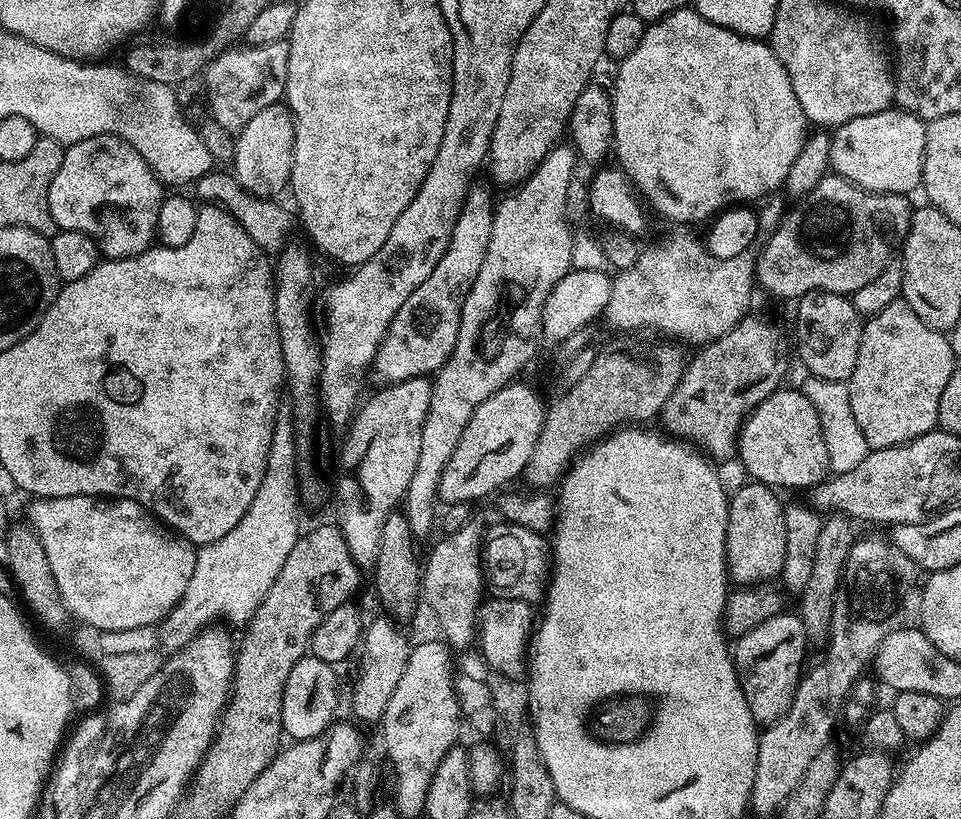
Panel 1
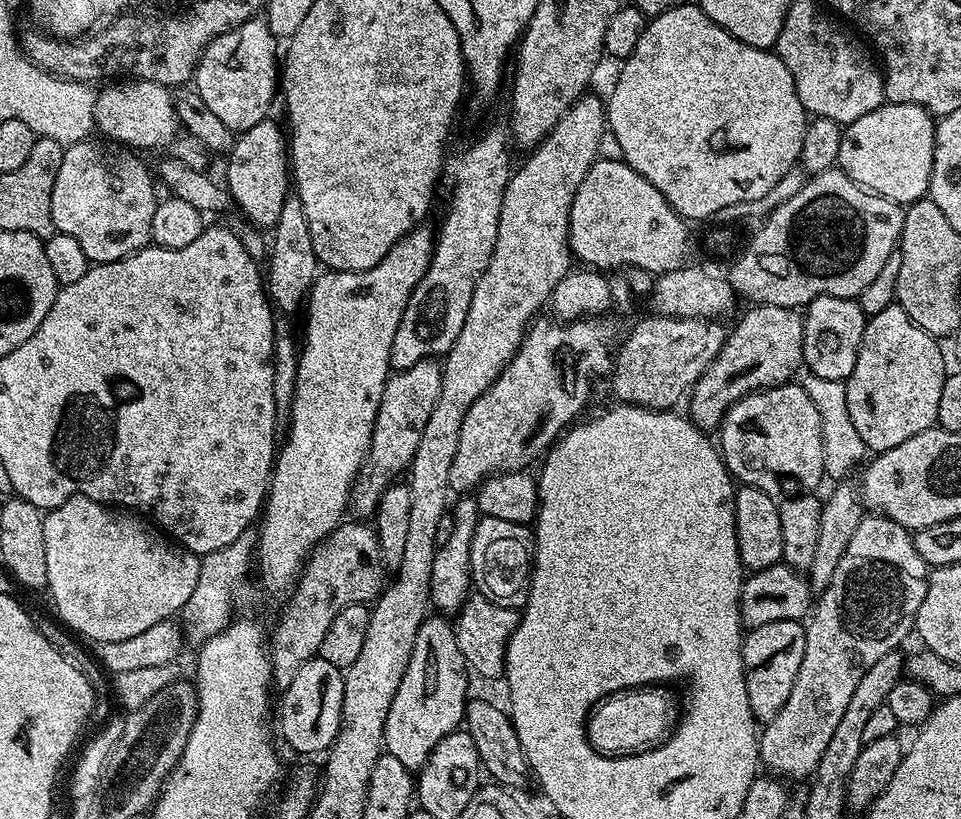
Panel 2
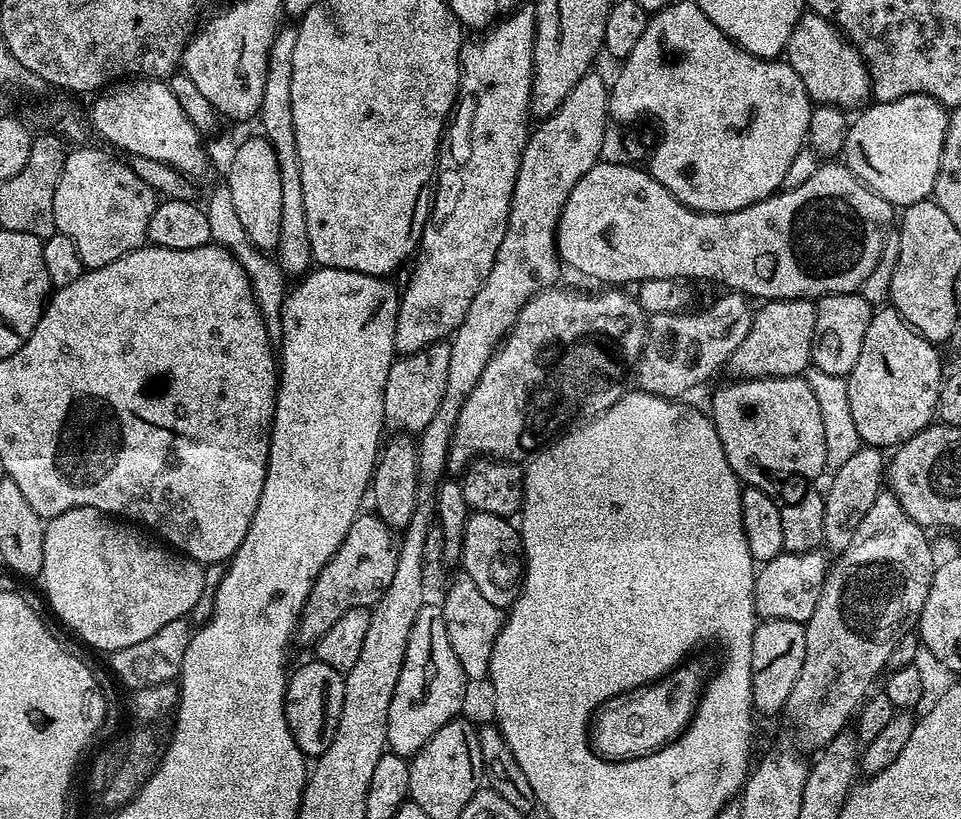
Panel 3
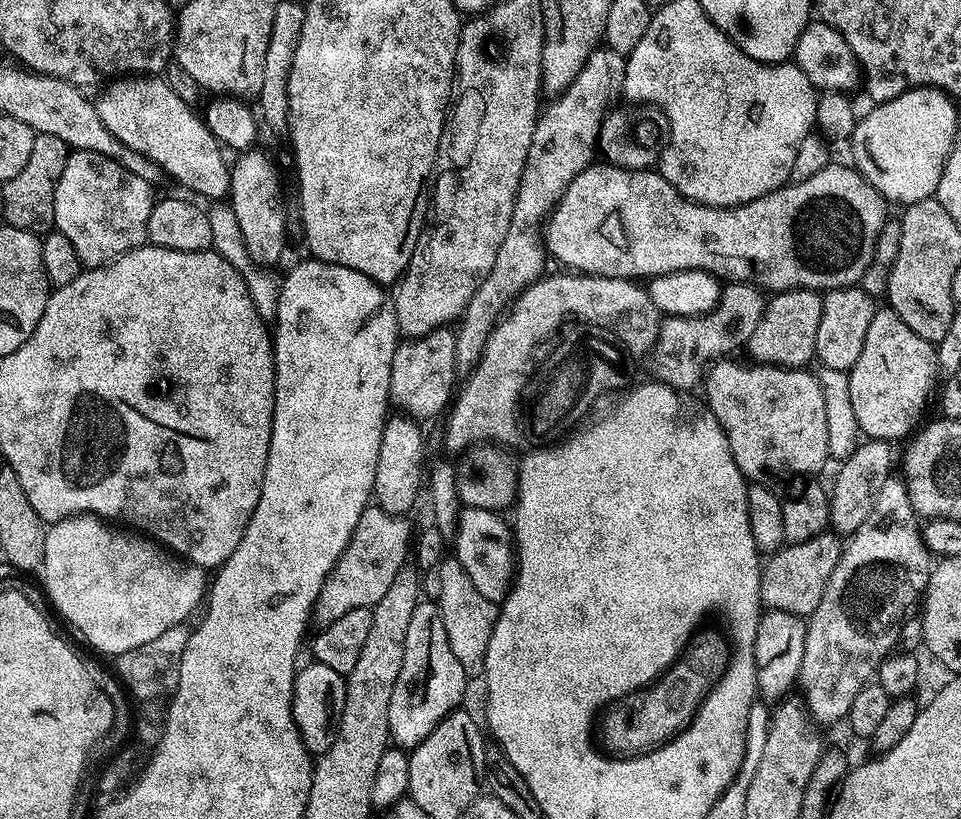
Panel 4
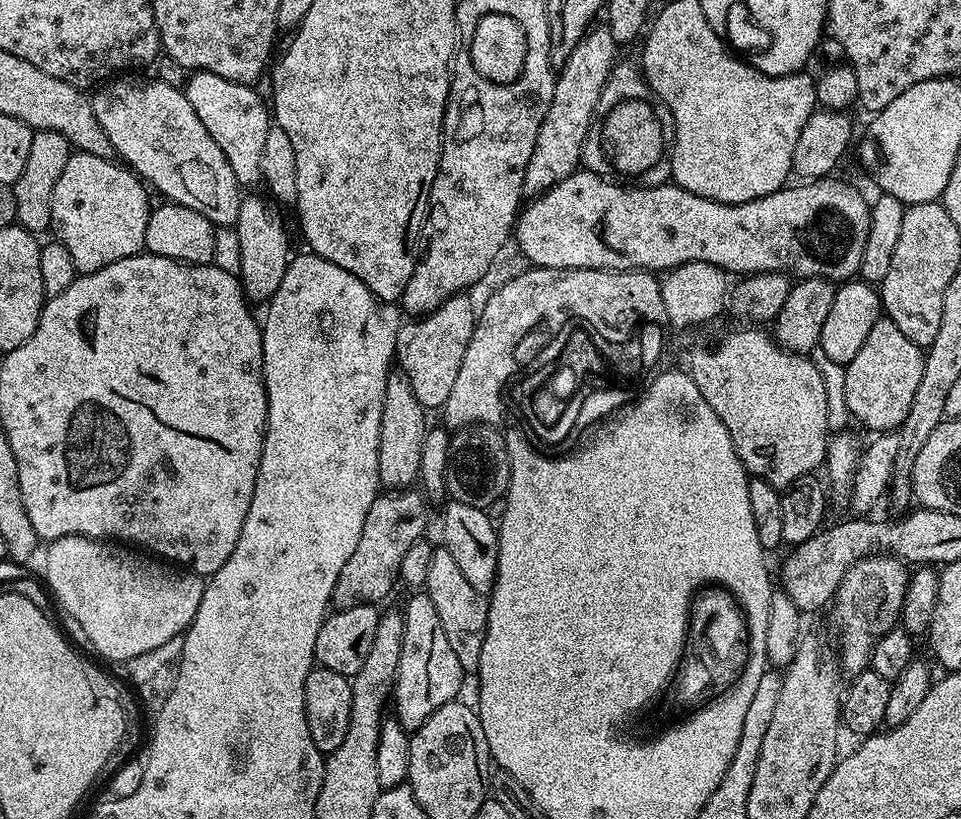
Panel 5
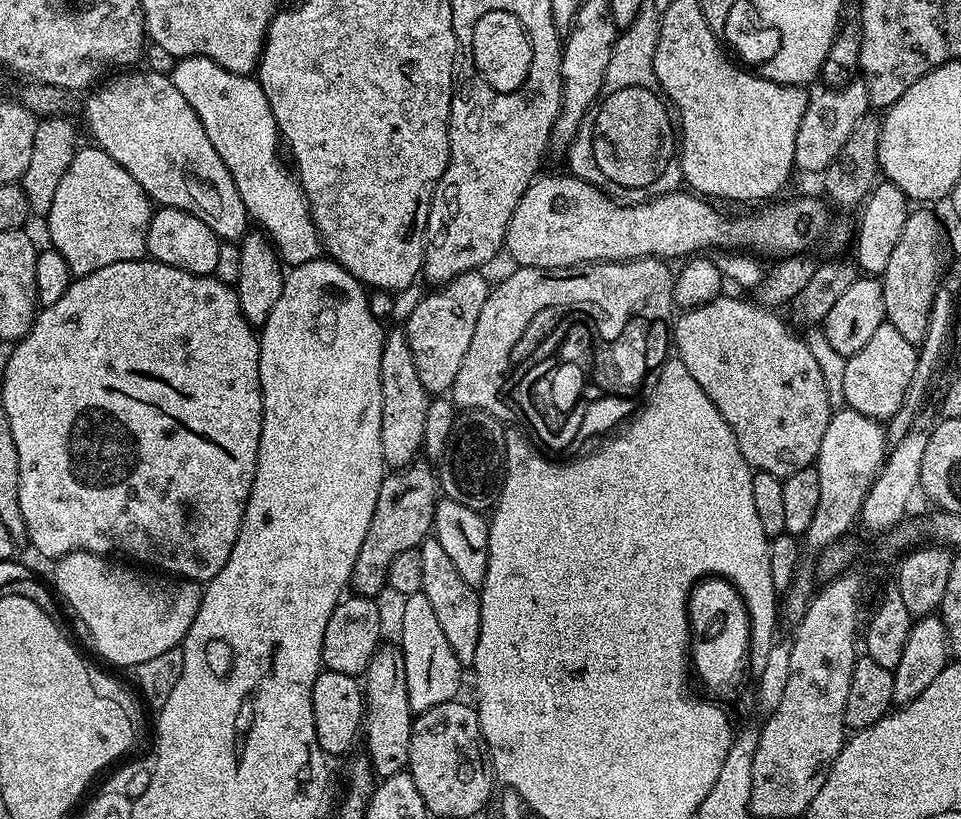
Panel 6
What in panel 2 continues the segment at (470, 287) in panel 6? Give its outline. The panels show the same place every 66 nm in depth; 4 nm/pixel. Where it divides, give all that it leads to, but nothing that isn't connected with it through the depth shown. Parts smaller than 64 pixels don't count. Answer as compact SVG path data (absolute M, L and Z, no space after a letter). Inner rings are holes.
M435 359L423 360L409 368L399 369L384 383L368 455L364 457L360 473L352 481L350 508L360 515L357 517L371 517L384 491L399 477L396 475L407 473L411 468L422 430L426 430L426 421L430 419L430 410L434 410L434 402L438 402L438 394L442 394L440 369L441 365Z

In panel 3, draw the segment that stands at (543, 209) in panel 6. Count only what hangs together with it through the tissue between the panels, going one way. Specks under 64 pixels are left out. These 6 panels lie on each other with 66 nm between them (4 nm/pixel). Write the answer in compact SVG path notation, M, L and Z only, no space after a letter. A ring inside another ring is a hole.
M598 162L584 175L570 190L570 198L566 198L566 206L560 215L560 221L556 227L556 251L559 252L561 261L568 264L576 272L581 272L584 276L589 276L592 280L601 280L604 286L628 286L646 279L670 279L683 282L693 282L692 280L717 280L720 284L725 284L725 289L742 292L749 298L755 298L760 302L770 300L811 300L815 301L822 296L830 294L842 294L843 292L854 292L860 289L862 282L870 275L870 270L874 270L874 265L878 263L878 258L882 252L882 242L886 242L886 234L893 231L894 216L892 212L894 205L882 199L877 192L867 188L857 176L850 171L847 166L840 162L821 163L820 169L814 173L807 182L802 182L802 186L797 188L784 188L768 197L766 200L759 200L757 204L751 204L745 208L739 208L736 212L695 212L693 208L688 208L662 186L643 167L632 168L631 163L609 164Z

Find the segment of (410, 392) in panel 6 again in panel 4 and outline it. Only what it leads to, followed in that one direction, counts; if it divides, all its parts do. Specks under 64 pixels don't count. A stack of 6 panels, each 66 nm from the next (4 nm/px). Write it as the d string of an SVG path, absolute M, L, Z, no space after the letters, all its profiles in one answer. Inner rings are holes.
M389 415L384 421L382 446L378 446L378 466L374 470L372 495L375 503L395 516L411 513L416 499L421 499L422 485L426 480L424 464L424 436L420 433L421 425L407 415Z

